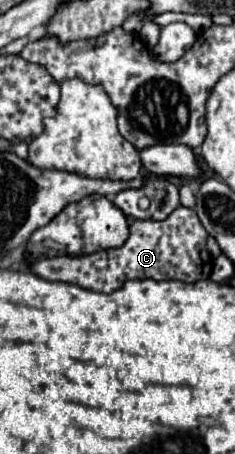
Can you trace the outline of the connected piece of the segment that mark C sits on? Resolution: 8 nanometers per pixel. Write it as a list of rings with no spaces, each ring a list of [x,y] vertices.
[[[177,207],[165,221],[133,221],[131,235],[123,247],[77,257],[57,255],[51,257],[51,265],[35,265],[27,261],[27,267],[41,279],[63,281],[97,293],[111,293],[127,279],[177,279],[183,283],[197,283],[211,275],[213,265],[213,257],[205,247],[205,237],[207,231],[197,213],[187,207]]]

